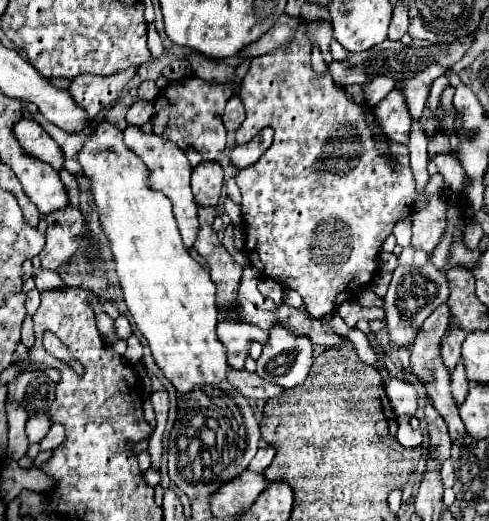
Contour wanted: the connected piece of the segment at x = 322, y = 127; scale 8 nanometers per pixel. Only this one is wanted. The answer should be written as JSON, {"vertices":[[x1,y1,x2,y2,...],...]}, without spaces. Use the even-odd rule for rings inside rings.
{"vertices":[[300,21,298,29,296,29,296,35,292,37,292,41,280,49,274,49,262,57,256,57,252,59,250,63,250,69,242,81,242,87,240,87,240,99,246,107,246,119,244,123,240,125,240,129,236,131,236,143,238,145,249,142,255,135,258,134,264,127,272,127,274,129,274,143,272,147,266,151,264,157,260,157,258,163,250,165,248,169,242,169,238,171,236,175,236,183,242,191,242,219,244,219,244,231,246,231,246,253,250,257,250,263,268,279,274,279,278,283,282,283,284,287,288,289,294,289,300,293,300,297,304,299,304,305,308,309,308,313,316,319,322,319,326,315,330,315,334,309,338,309,344,301,352,301,356,299,356,295,360,293,360,289,364,285,368,285,372,281,372,277,378,273,378,257,382,253,382,245,384,245,384,239,392,233,394,225,400,221,400,219,406,219,408,215,412,215,412,209,414,209,414,199,416,199,416,189,414,189,414,177,412,177,412,171,410,171,410,165,408,165,408,147,400,143,391,141,391,148,389,154,395,153,395,165,390,163,390,159,374,145,373,133,370,130,367,122,367,116,365,114,364,107,360,103,354,103,346,97,344,89,338,87,334,81,332,81,332,75,330,73,316,73,310,65,310,39,308,39,308,29,304,25,304,21],[340,127,350,127,358,132,357,141,360,143,364,150,364,155,360,155,358,159,358,165,344,173,344,175,338,175,338,173,332,173,332,167,328,167,328,163,324,163,320,151,324,151,328,145,334,145,338,139,336,139,336,133,340,131]]}

